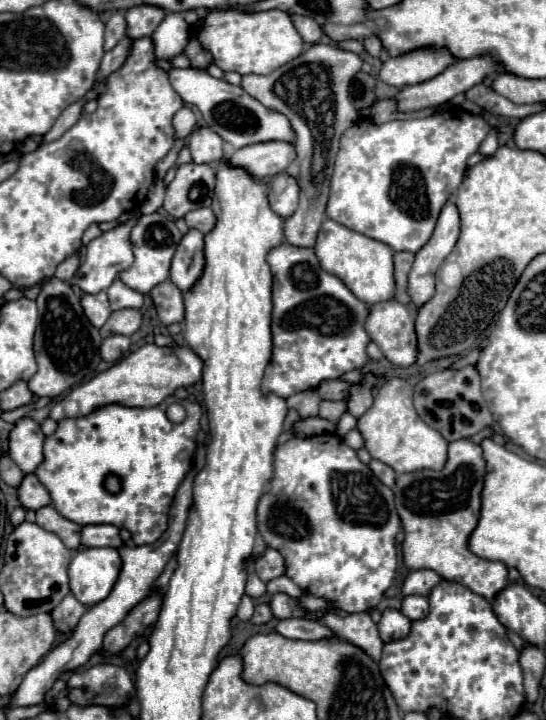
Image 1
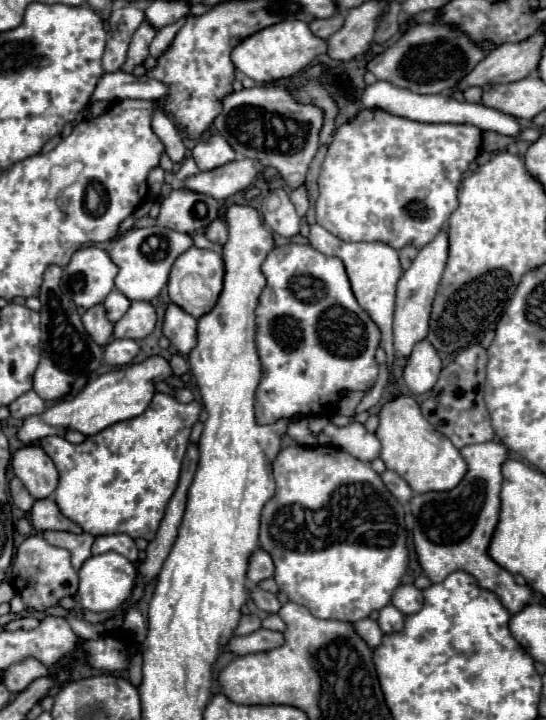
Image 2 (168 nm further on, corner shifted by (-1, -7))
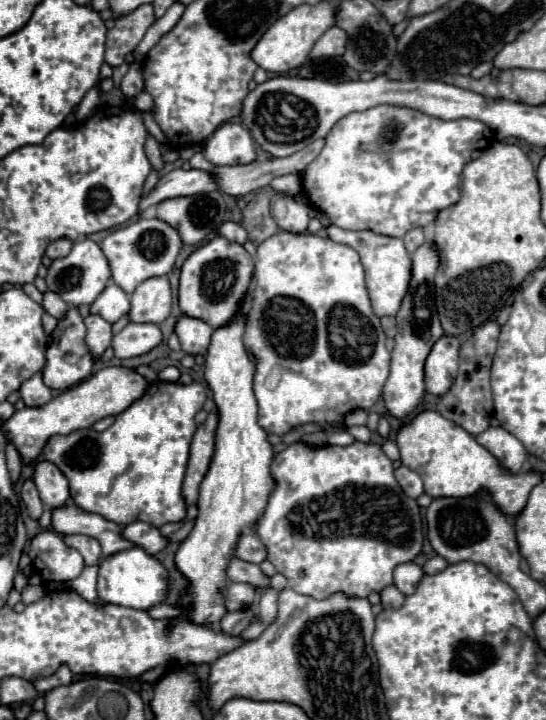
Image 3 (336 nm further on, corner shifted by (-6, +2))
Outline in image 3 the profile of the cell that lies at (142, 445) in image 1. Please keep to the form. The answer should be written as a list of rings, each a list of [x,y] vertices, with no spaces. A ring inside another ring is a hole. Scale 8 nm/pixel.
[[[155,381],[147,387],[145,395],[137,399],[129,409],[115,417],[115,423],[97,433],[93,429],[75,431],[71,435],[53,435],[41,457],[55,463],[63,475],[67,475],[71,499],[77,507],[89,513],[97,513],[117,525],[127,525],[133,521],[145,521],[149,525],[161,527],[165,523],[185,519],[185,507],[181,497],[181,483],[189,459],[189,443],[195,433],[195,413],[201,411],[207,399],[207,391],[201,383],[193,381],[189,385],[177,385],[167,381]]]

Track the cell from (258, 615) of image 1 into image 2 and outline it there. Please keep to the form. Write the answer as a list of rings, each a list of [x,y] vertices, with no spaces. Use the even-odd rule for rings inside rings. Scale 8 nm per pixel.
[[[246,614],[246,616],[240,618],[234,634],[236,634],[236,636],[244,636],[244,634],[250,634],[250,632],[256,632],[260,626],[262,626],[262,620],[260,620],[258,616]]]

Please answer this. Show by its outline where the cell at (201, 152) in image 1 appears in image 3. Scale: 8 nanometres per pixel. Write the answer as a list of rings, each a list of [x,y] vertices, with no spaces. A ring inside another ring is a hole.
[[[223,123],[205,143],[203,155],[213,165],[241,165],[257,159],[257,149],[239,123]]]

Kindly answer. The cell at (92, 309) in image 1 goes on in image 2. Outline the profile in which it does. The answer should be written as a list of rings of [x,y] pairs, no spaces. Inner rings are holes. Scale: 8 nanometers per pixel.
[[[98,304],[98,306],[92,306],[84,312],[82,316],[82,324],[86,328],[86,332],[92,336],[92,340],[100,346],[106,346],[110,336],[112,336],[112,322],[106,318],[106,312],[104,312],[104,306]]]

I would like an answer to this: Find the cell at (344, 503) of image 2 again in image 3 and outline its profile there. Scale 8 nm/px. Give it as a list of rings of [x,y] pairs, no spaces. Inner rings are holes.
[[[301,441],[285,447],[281,453],[275,455],[273,463],[271,463],[271,475],[277,483],[275,491],[269,497],[265,515],[261,517],[261,521],[257,523],[257,535],[263,541],[263,545],[267,547],[267,559],[275,565],[275,569],[287,577],[287,581],[291,583],[289,587],[301,595],[309,595],[313,599],[327,599],[335,593],[343,593],[349,599],[365,599],[369,593],[381,593],[385,587],[389,587],[393,583],[393,569],[401,563],[409,563],[417,557],[417,553],[423,547],[423,533],[421,533],[421,515],[419,515],[419,507],[415,503],[415,499],[407,497],[403,493],[403,489],[399,487],[397,479],[393,477],[393,461],[381,451],[379,445],[373,443],[361,443],[355,441],[347,447],[341,445],[323,445],[323,447],[309,447]]]

